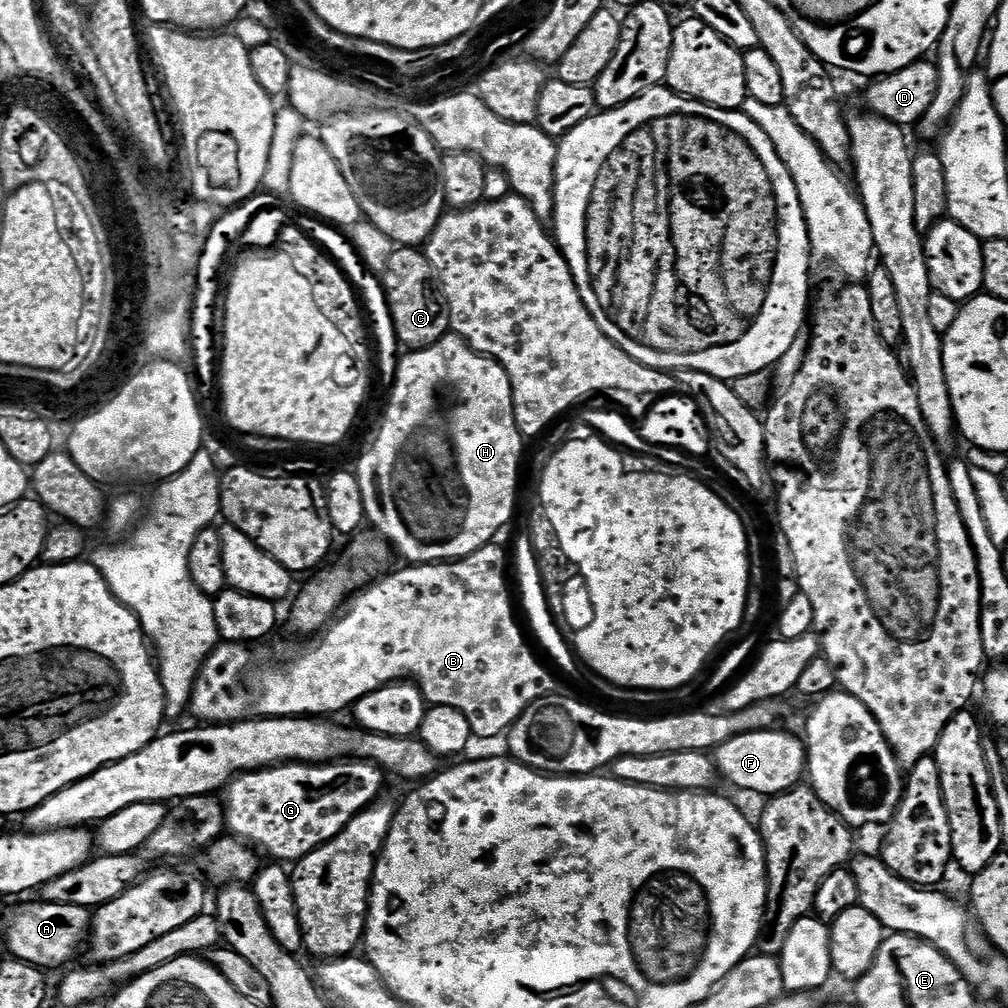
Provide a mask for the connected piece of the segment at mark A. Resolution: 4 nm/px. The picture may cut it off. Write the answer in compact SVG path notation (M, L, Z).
M24 904L12 916L12 925L8 928L7 951L15 959L32 964L35 968L49 970L71 965L76 955L81 955L92 927L92 912L82 906L65 904Z

